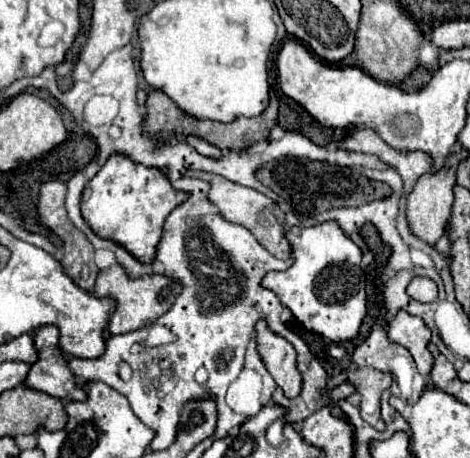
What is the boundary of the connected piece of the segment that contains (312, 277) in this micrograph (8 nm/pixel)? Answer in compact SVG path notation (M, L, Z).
M323 222L313 228L293 226L285 232L293 250L293 266L285 272L269 272L261 286L277 294L279 302L309 330L331 342L345 342L357 336L365 318L365 276L359 266L361 250L339 230L337 222Z

